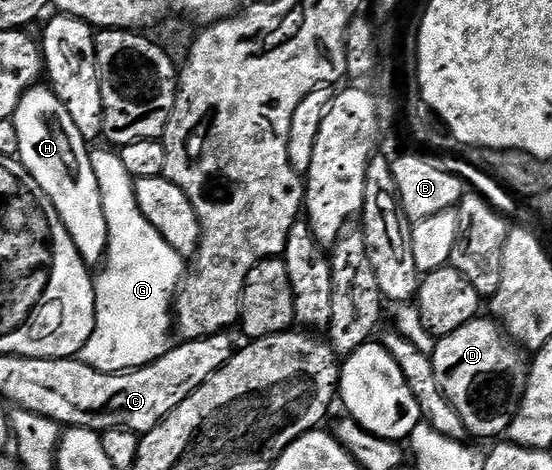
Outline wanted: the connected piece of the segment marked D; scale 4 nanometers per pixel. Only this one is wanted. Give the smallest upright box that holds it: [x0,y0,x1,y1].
[432,317,528,440]

